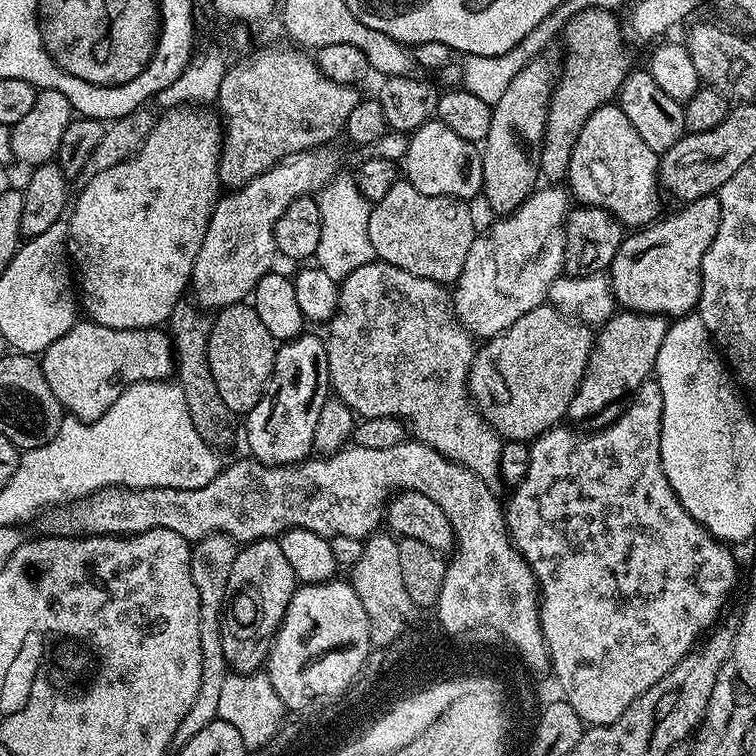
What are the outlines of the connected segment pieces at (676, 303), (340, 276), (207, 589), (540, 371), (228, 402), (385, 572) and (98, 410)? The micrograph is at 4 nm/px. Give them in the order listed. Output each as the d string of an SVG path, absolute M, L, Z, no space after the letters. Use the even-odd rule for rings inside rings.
M719 195L703 196L697 200L691 200L683 205L681 212L676 212L673 216L657 219L655 222L625 235L624 241L618 246L618 254L614 254L612 267L610 269L610 279L612 281L612 293L616 299L617 305L621 309L630 312L645 312L651 316L662 316L665 318L679 318L687 316L700 303L700 271L702 270L702 258L710 250L710 242L714 242L714 234L718 234L718 226L722 218L722 206L720 205Z
M337 175L335 179L320 189L318 193L322 234L318 238L318 250L315 263L334 281L342 281L358 266L373 263L376 251L370 242L368 233L368 213L370 201L358 190L355 179L351 175Z
M223 534L203 536L191 545L189 558L192 581L200 595L200 645L202 646L202 670L200 693L196 704L188 711L183 723L180 724L181 737L188 739L198 730L208 725L209 720L216 716L220 687L226 673L229 671L228 660L224 657L222 638L222 609L228 594L228 579L230 570L234 566L234 558L238 551L237 541Z
M545 302L522 314L518 322L514 322L497 336L481 343L470 366L468 390L492 429L505 441L531 442L548 429L557 427L567 417L570 402L582 382L592 353L593 339L594 332L589 325L565 316L563 312Z
M251 303L231 304L215 313L208 335L208 366L229 413L247 414L256 405L272 373L277 347L277 341L272 339L266 326L262 326L262 318L258 318Z
M377 530L363 541L360 556L351 565L350 583L358 594L358 602L362 602L362 610L366 610L368 634L371 643L376 646L392 644L413 623L412 615L418 612L416 603L406 594L406 586L402 586L402 566L398 559L400 549L397 537L384 530Z
M77 322L62 338L58 338L39 357L40 369L50 382L50 390L58 398L65 413L77 416L79 420L89 422L102 418L106 410L115 402L118 395L116 383L124 380L128 384L138 384L145 380L167 381L174 372L174 353L167 331L155 328L107 328L91 322Z

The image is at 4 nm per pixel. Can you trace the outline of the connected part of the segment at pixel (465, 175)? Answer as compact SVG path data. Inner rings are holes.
M435 118L409 135L402 172L414 190L422 190L422 194L453 196L465 202L471 201L471 196L479 197L484 186L481 149L466 138L458 138L450 126Z

